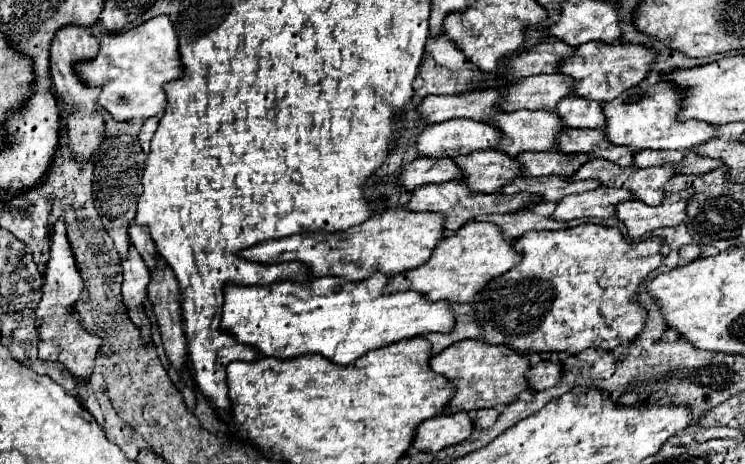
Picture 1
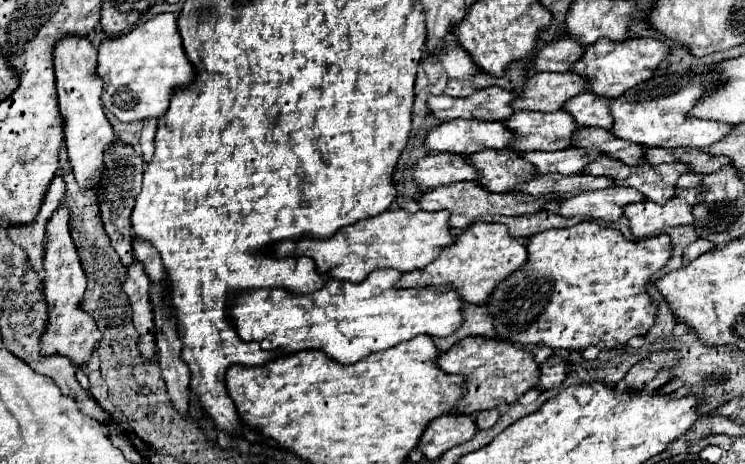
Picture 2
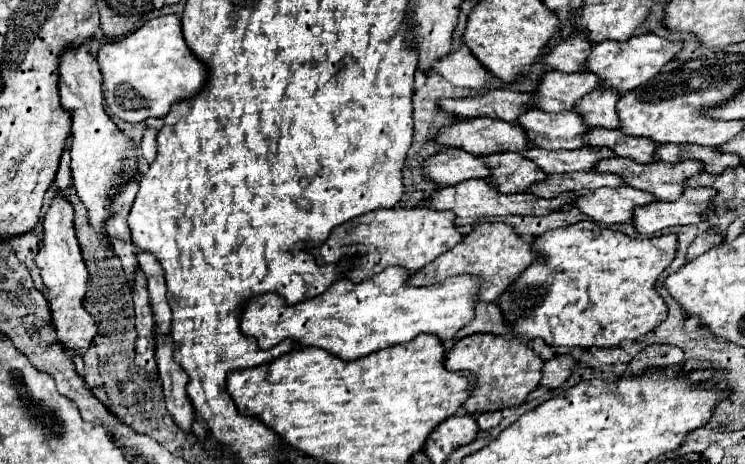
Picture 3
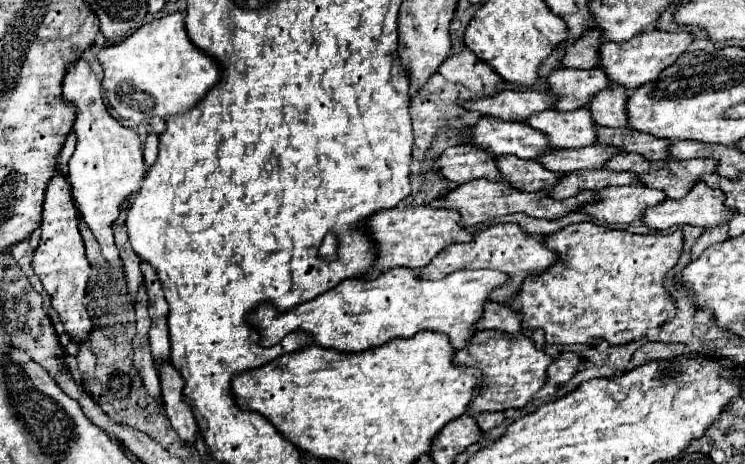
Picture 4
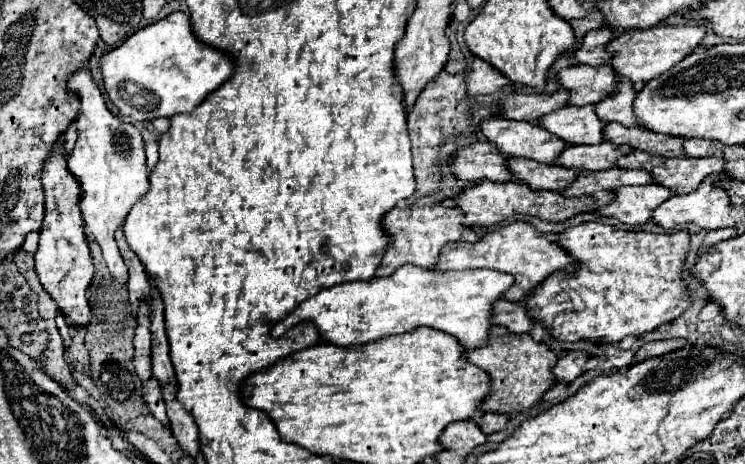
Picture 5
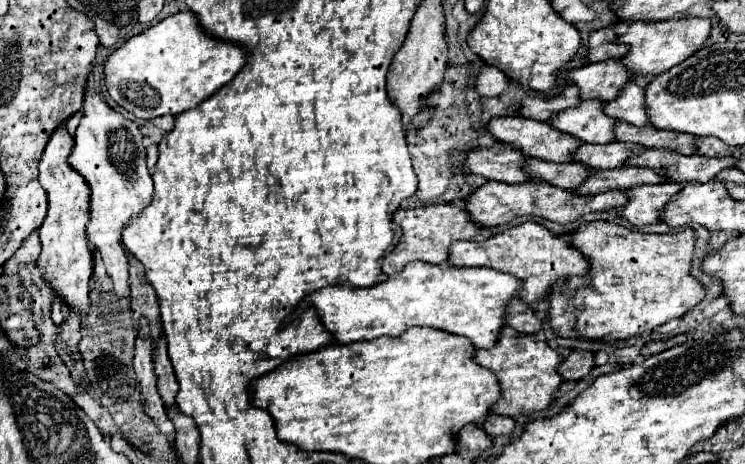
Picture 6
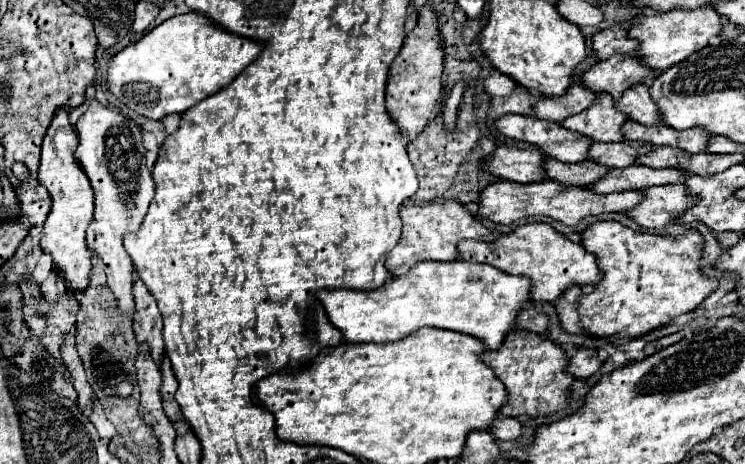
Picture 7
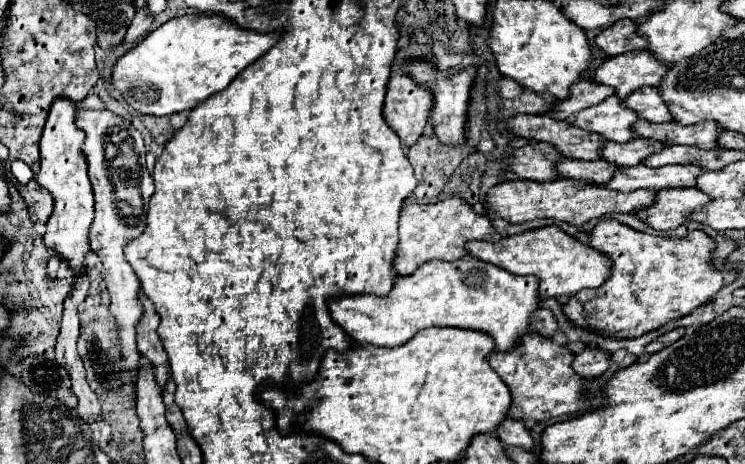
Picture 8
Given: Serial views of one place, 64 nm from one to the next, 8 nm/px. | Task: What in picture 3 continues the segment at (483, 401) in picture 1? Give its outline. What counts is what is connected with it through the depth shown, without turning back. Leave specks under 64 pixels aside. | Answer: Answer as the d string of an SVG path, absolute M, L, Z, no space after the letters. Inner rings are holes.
M492 334L466 336L466 338L458 340L454 344L454 348L446 352L446 358L444 358L444 366L448 370L452 370L452 372L470 370L476 376L476 386L472 388L470 398L464 404L464 410L468 414L480 414L486 410L500 410L506 406L520 406L522 402L526 402L526 396L538 386L538 382L542 378L542 364L544 362L534 354L534 350L526 342L522 342L520 338L514 338L514 336L506 338L506 336L492 336Z

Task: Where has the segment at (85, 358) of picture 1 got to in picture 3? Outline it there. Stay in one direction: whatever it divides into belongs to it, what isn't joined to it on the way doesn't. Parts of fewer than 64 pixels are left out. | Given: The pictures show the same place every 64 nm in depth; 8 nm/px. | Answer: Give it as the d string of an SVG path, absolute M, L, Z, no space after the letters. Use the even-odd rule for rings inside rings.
M54 196L52 204L48 206L48 212L42 220L44 238L40 252L36 256L36 266L40 268L44 286L48 290L46 298L52 310L52 326L56 330L56 342L64 346L64 350L72 350L78 354L84 354L94 336L98 334L98 326L94 318L84 308L84 294L86 294L86 282L88 282L88 270L82 262L80 246L74 234L74 210L72 204L64 196Z

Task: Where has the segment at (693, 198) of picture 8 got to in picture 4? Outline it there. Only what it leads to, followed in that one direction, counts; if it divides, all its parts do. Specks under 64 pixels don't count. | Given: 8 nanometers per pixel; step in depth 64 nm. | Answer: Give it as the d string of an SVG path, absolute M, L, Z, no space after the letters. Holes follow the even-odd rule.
M640 184L604 188L596 192L596 202L582 206L582 212L608 224L632 224L642 218L644 208L656 206L664 200L666 196L662 192L644 188Z

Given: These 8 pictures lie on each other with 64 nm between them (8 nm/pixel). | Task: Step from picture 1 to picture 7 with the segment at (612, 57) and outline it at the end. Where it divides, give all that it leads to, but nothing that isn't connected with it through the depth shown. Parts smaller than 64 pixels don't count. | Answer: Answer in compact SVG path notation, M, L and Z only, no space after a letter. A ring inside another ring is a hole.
M708 4L696 10L672 10L668 14L660 14L660 12L646 14L640 18L638 24L632 26L632 30L628 32L628 38L638 40L636 58L640 60L640 64L646 64L652 70L656 68L656 72L664 72L670 66L686 60L690 54L698 52L700 48L708 46L710 40L718 36L720 28L722 28L722 18Z

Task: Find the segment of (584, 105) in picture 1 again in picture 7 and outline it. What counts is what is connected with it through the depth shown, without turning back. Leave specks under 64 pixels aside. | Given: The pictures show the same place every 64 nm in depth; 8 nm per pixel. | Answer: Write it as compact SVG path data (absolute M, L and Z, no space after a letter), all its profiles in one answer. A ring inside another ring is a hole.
M644 84L630 86L622 98L614 102L614 108L638 124L650 126L660 122L656 116L656 104L652 104L652 98L648 96L648 88Z

